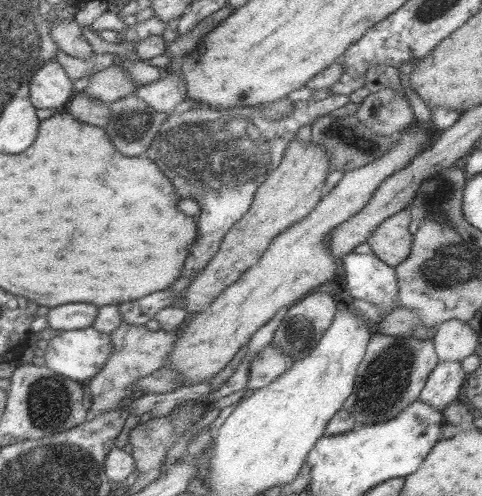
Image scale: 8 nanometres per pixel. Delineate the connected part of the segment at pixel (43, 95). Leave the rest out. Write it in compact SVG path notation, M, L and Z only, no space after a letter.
M54 60L39 67L27 85L29 101L35 108L59 108L73 98L71 80Z

